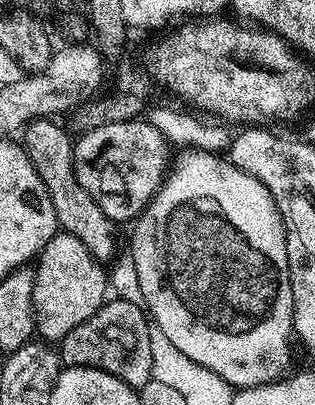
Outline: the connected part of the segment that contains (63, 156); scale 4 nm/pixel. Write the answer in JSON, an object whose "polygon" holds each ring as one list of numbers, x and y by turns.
{"polygon":[[44,117,25,123,20,130,20,135,22,134,20,145,30,158,30,163,36,168,40,180,44,180,44,188,48,188,52,208,56,208,59,227,65,233,83,241,84,246,92,252,97,262,109,263,108,260,114,252,116,223,108,216,104,216,104,212,100,212,96,200,92,200,92,196,88,196,88,192,84,192,84,188,80,188,74,171,72,138,69,138,54,122,57,121]]}

